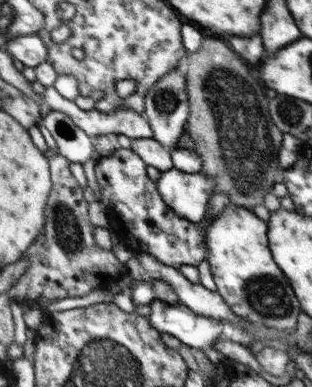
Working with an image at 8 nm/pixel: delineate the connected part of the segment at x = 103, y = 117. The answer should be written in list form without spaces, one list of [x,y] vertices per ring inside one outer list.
[[[53,86],[44,90],[44,101],[52,111],[67,114],[82,131],[91,138],[102,135],[123,135],[127,138],[140,139],[154,136],[148,119],[134,110],[118,107],[116,111],[100,112],[94,108],[84,111],[72,100],[63,98]]]

